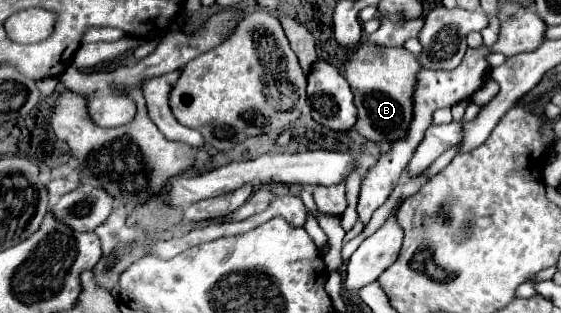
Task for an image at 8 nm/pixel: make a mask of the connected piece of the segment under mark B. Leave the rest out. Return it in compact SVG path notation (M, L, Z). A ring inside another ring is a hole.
M369 41L361 43L351 59L345 63L345 79L355 95L359 111L355 131L375 143L393 143L405 139L407 123L411 123L411 95L415 91L415 79L421 65L407 49L377 47Z

